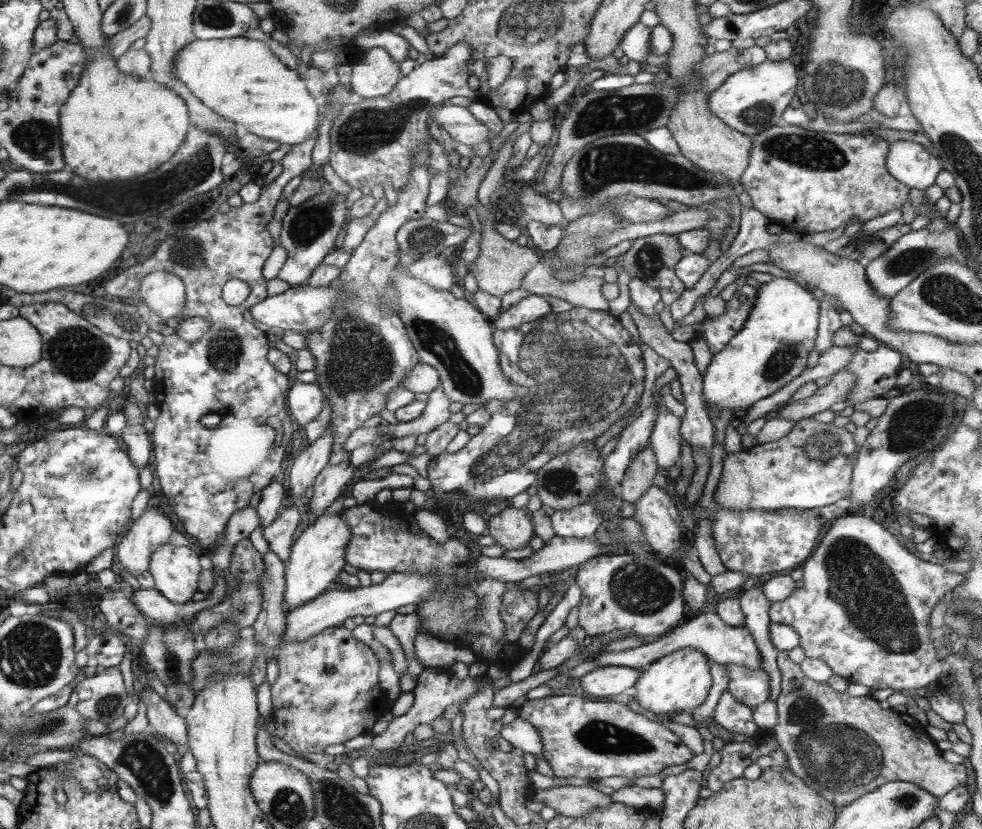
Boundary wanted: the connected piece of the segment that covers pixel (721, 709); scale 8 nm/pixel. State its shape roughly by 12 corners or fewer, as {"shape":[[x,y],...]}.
{"shape":[[724,691],[714,720],[730,732],[755,736],[753,708]]}

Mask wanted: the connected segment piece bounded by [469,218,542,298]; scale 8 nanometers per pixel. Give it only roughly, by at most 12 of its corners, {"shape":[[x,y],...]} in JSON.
{"shape":[[482,223],[469,266],[479,289],[502,298],[542,262],[533,246]]}

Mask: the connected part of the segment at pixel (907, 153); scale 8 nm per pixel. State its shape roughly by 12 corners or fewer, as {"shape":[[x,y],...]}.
{"shape":[[915,141],[889,147],[886,168],[925,191],[943,170],[940,157]]}

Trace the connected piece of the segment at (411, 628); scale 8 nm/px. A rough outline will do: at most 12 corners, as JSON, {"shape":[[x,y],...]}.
{"shape":[[396,613],[387,626],[399,640],[408,672],[425,669],[414,654],[422,619],[418,613]]}

